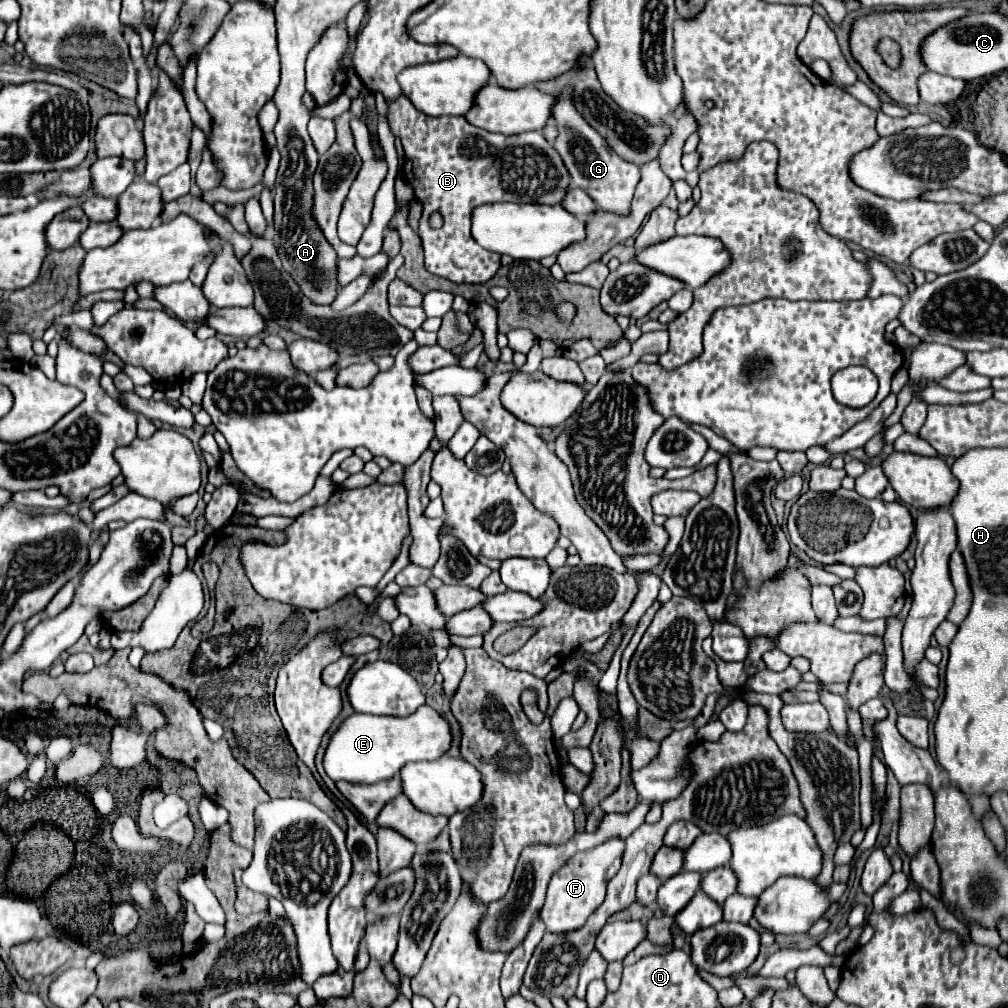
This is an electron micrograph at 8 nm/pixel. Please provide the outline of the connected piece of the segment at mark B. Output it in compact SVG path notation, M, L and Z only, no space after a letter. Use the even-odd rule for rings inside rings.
M402 96L396 100L386 100L386 120L396 138L402 140L406 162L402 166L402 178L412 186L414 198L422 204L424 212L418 226L418 236L422 238L426 268L428 272L442 276L446 280L458 284L484 284L488 282L496 270L500 268L500 254L484 250L470 234L470 210L488 204L488 202L538 202L538 204L558 204L570 186L568 170L564 168L560 154L552 148L550 142L540 132L522 132L514 136L492 134L480 130L464 120L464 116L422 116L416 112L408 100ZM432 212L440 212L444 218L444 226L440 230L432 230L428 226L428 216Z

